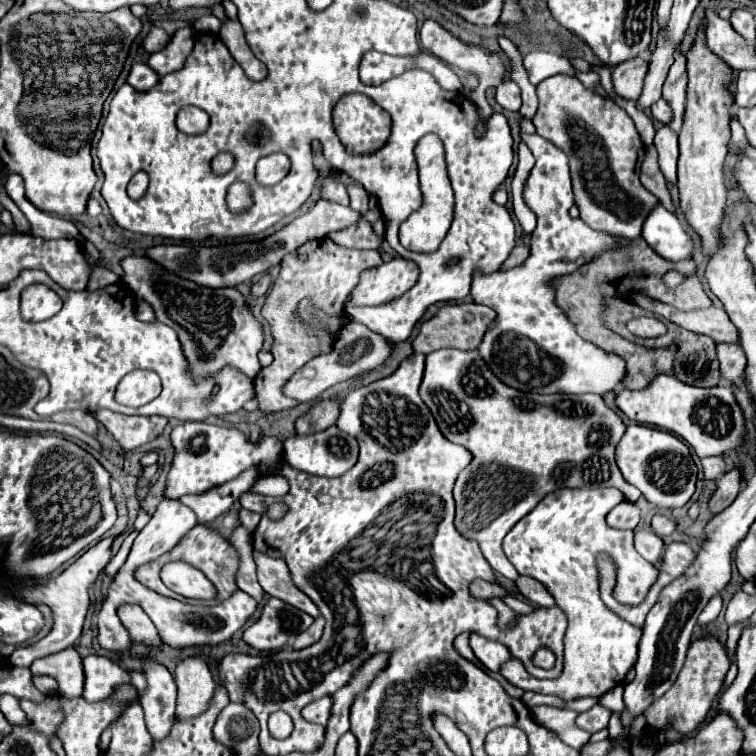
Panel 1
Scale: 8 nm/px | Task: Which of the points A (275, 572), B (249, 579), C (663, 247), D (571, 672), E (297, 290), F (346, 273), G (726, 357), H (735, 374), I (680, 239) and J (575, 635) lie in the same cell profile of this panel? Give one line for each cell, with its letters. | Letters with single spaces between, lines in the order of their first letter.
A
B
C I
D J
E F
G H

